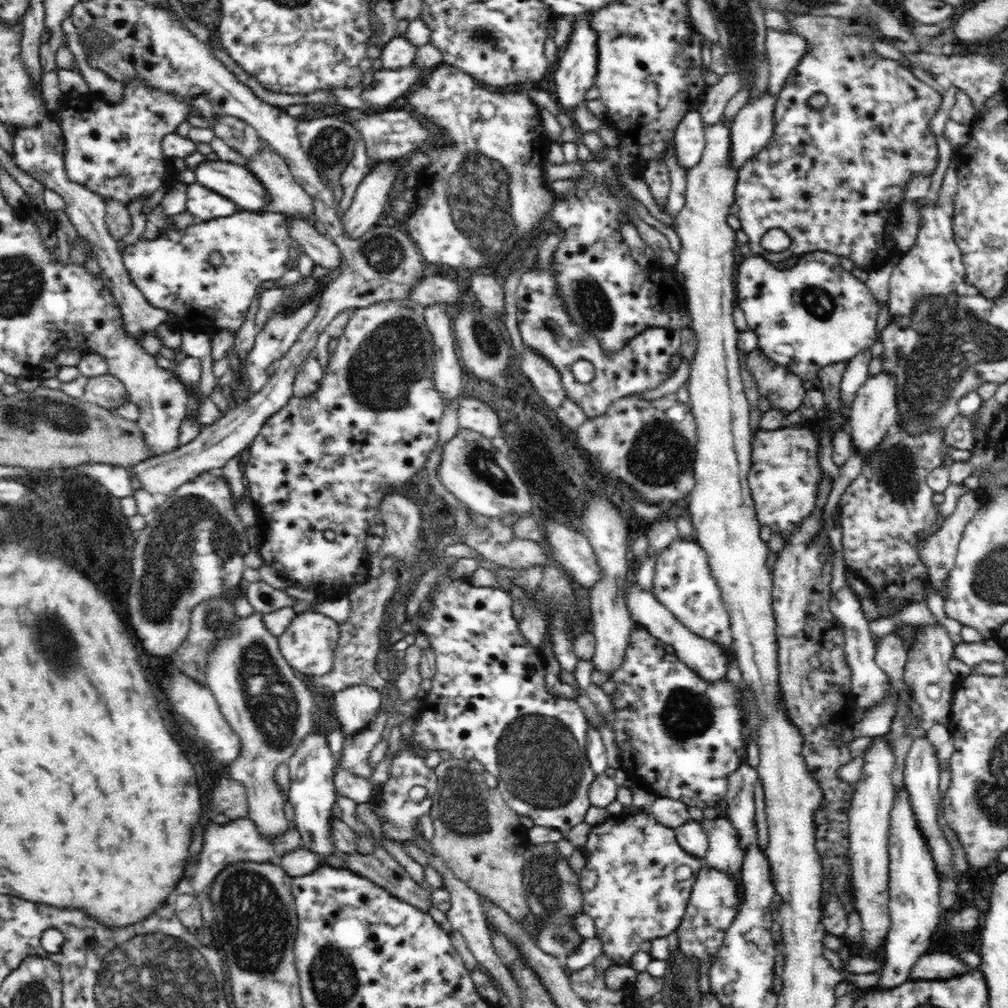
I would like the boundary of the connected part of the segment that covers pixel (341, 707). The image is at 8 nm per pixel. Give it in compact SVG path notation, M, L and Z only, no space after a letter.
M354 684L334 693L334 710L345 740L358 734L383 709L385 694L367 684Z

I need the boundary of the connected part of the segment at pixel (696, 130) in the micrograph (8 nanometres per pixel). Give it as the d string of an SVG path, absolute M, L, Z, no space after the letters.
M695 109L684 114L675 135L677 162L686 171L700 162L705 147L705 128L702 115Z

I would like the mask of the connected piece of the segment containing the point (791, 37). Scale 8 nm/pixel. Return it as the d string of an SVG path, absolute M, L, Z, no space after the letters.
M769 28L765 49L769 59L768 91L770 94L779 94L796 65L808 54L809 45L798 34L784 34Z

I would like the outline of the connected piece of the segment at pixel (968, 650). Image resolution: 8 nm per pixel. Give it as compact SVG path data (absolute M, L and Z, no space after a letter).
M995 639L961 643L954 649L955 659L962 660L970 669L980 663L1000 663L1006 654L1007 651Z

